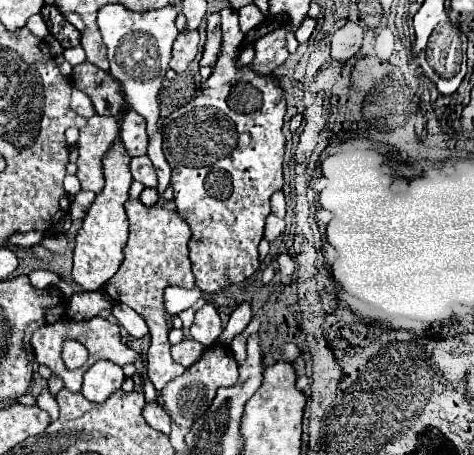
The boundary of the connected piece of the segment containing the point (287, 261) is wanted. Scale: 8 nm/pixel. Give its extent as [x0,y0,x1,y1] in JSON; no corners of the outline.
[276,253,294,285]

